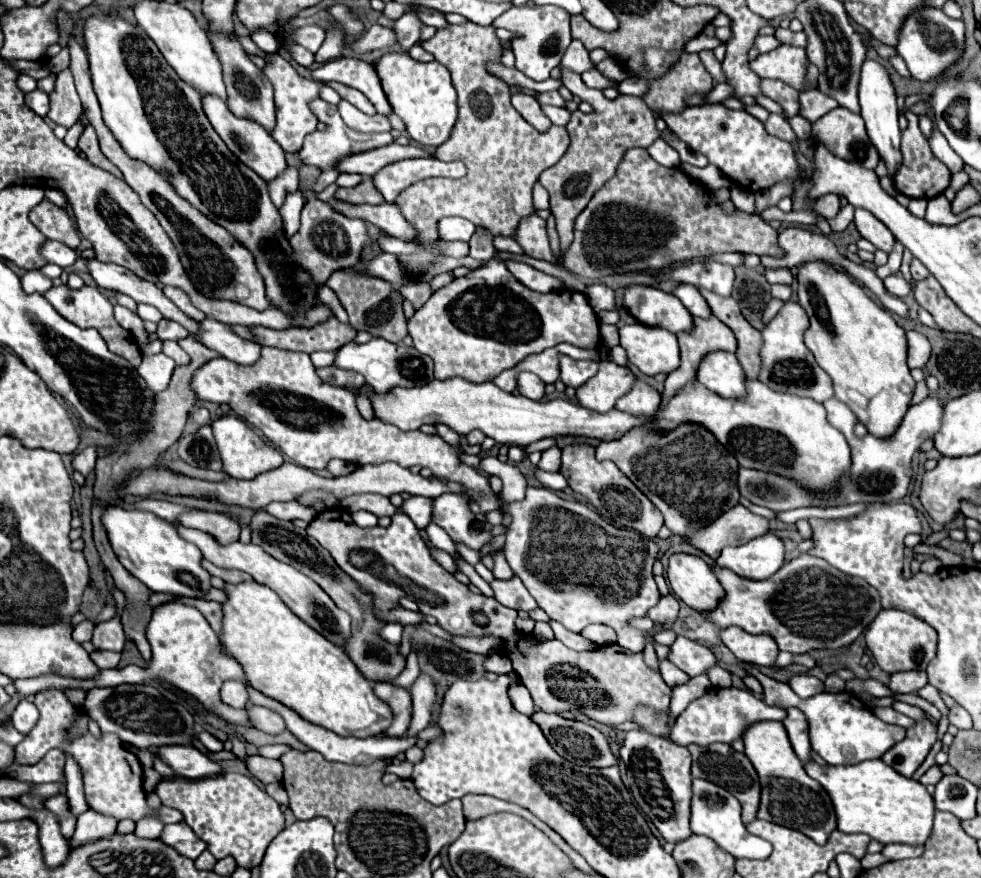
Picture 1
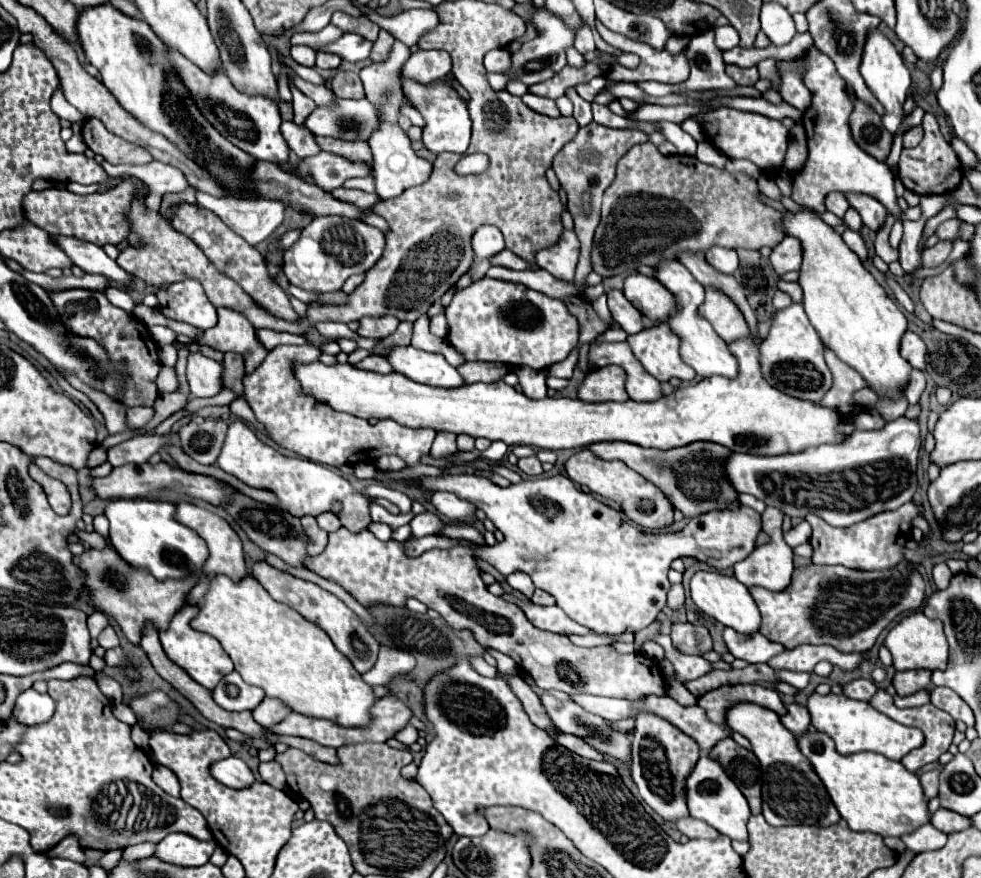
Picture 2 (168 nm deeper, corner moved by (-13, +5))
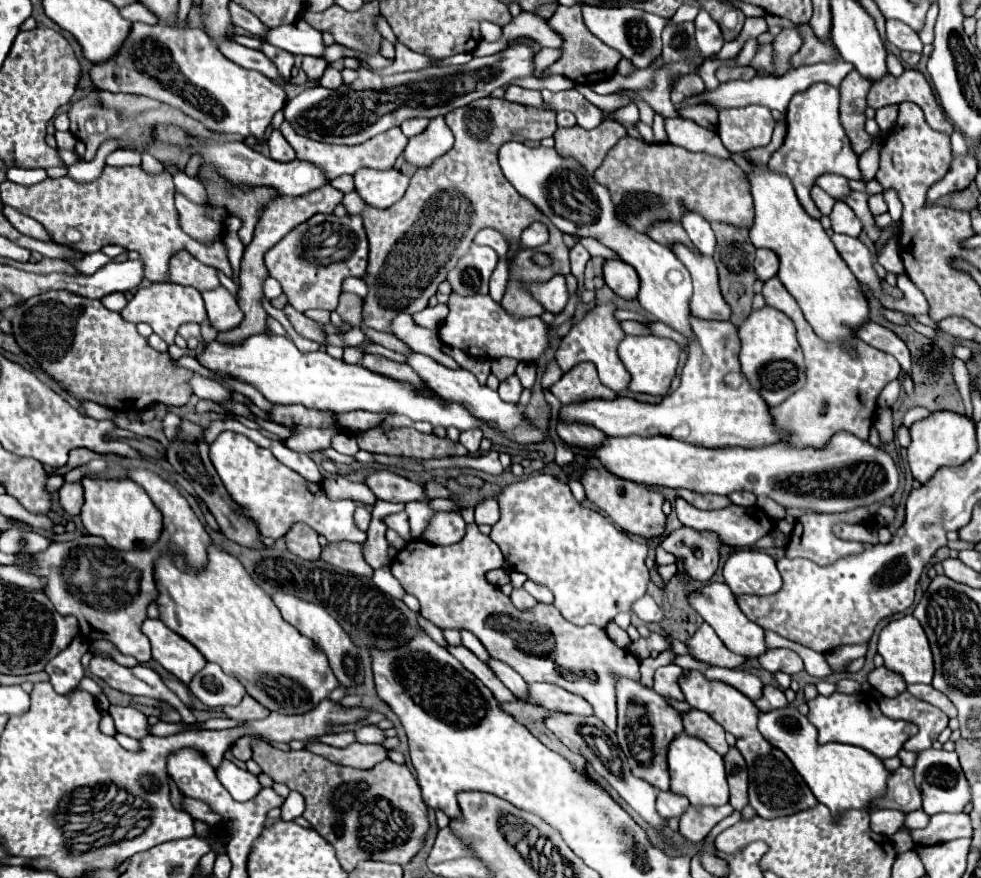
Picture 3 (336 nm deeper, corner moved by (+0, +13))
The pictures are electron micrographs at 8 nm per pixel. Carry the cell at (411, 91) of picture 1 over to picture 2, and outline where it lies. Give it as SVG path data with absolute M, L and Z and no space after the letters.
M405 79L403 81L403 91L405 95L409 95L409 99L415 103L417 111L421 111L421 115L425 117L427 125L423 129L423 145L439 155L439 153L465 153L469 147L469 135L471 135L471 119L467 113L467 105L461 103L459 95L441 81L433 81L429 85L421 85L413 79Z

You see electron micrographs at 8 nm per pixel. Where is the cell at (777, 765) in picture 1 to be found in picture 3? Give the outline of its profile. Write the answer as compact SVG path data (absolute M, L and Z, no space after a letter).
M700 671L682 675L680 687L690 707L708 713L716 723L720 723L726 731L730 731L736 737L736 747L746 759L746 765L750 771L750 789L748 789L750 805L762 819L776 819L776 817L792 815L792 813L806 811L818 805L816 797L812 795L812 791L808 791L808 785L804 783L804 779L800 779L800 773L792 767L792 761L788 761L784 751L780 751L778 747L774 747L770 741L766 741L760 735L756 727L760 711L754 705L754 701L750 701L744 693L736 691L734 687L728 687L726 683L704 679Z

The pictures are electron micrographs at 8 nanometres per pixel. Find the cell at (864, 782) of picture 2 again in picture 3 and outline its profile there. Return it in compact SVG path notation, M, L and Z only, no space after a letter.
M790 705L778 711L760 713L758 729L774 747L780 747L788 755L796 771L812 789L814 797L830 809L834 819L838 819L844 811L850 809L870 811L874 803L886 795L886 781L892 775L892 771L888 771L876 755L856 745L820 745L816 727L808 721L808 717L800 715L796 707Z

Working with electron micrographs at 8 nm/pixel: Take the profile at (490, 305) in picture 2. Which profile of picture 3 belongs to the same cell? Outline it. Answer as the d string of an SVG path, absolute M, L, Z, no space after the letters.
M452 291L448 299L448 309L448 317L438 335L442 343L462 349L466 355L478 359L512 357L516 361L532 363L550 347L550 329L540 317L514 317L490 295L474 293L462 297Z

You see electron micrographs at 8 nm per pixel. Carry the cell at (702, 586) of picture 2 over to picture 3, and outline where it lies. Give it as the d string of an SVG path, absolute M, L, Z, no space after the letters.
M708 581L702 589L688 593L688 603L692 609L698 611L698 615L702 615L702 619L718 633L718 637L724 641L724 645L728 649L732 649L734 653L740 653L744 657L758 657L760 653L766 651L764 629L760 625L752 623L748 617L744 617L744 613L740 611L740 607L736 603L736 595L730 591L730 587L726 583Z

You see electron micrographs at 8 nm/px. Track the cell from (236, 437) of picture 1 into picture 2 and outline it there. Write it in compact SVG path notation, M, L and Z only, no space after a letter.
M235 421L229 425L227 439L223 443L221 455L217 459L217 465L243 481L249 487L255 489L267 489L273 491L279 499L279 509L289 511L293 517L317 517L321 513L331 511L333 501L341 503L341 509L337 511L337 517L341 525L353 533L361 533L369 527L369 501L351 487L351 483L337 471L331 471L319 463L301 459L301 457L285 457L273 447L265 445L243 421Z

